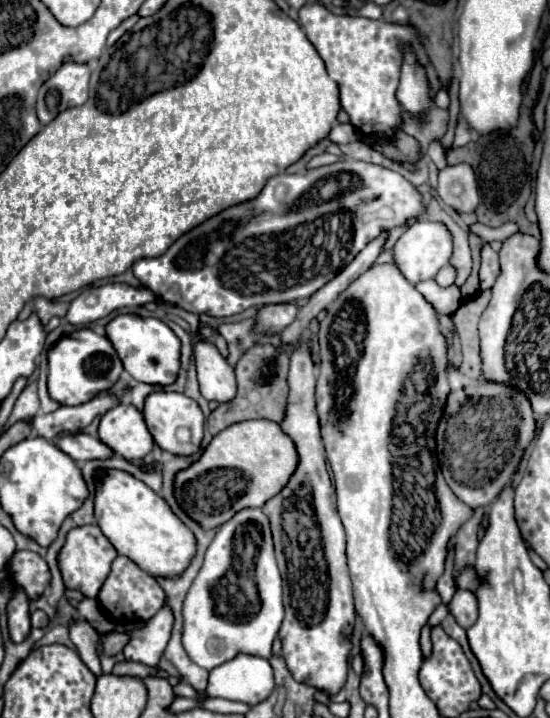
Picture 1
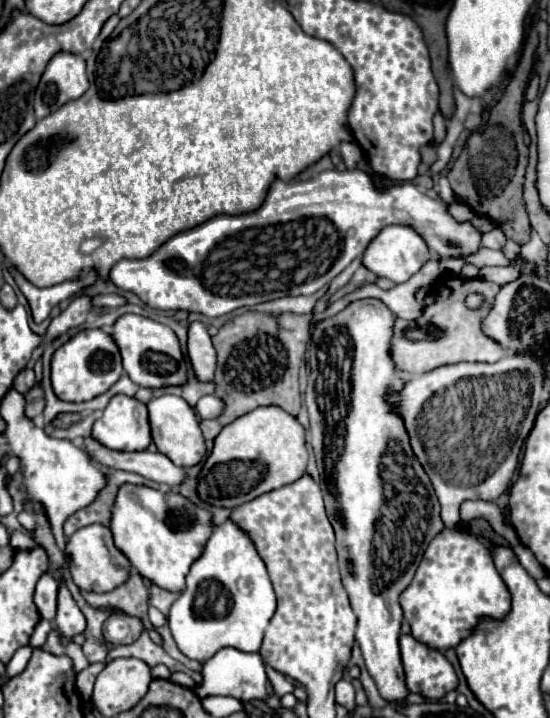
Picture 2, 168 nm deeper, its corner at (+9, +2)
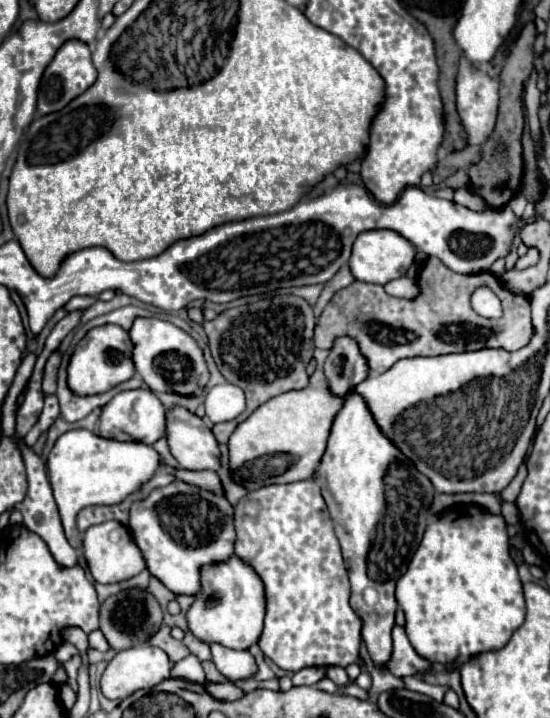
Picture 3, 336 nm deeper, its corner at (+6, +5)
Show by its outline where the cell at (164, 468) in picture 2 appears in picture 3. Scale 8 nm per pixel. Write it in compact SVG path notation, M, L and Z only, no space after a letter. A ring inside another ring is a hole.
M171 470L171 474L175 474L177 478L181 478L183 482L189 482L197 488L203 488L203 490L209 490L209 492L215 492L215 494L223 494L223 486L221 486L221 480L215 472L191 472L191 470Z

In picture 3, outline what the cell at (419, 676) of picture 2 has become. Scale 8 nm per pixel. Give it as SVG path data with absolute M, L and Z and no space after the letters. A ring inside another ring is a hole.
M395 626L393 628L393 652L391 658L387 660L385 666L393 676L403 678L403 676L413 676L417 672L423 672L429 668L429 662L423 660L411 646L405 628L403 626Z

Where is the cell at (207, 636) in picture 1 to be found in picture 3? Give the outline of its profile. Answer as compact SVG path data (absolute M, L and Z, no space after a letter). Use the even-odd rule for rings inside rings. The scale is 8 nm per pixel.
M231 556L229 562L203 568L201 584L203 592L195 596L195 604L187 610L189 630L203 642L219 642L233 650L247 650L251 644L257 644L263 630L265 592L255 570Z

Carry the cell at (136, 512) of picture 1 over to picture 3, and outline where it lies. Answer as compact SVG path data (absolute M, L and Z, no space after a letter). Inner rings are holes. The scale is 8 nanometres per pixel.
M183 480L157 488L149 498L135 502L131 506L129 530L145 554L149 572L175 594L199 594L201 568L207 564L227 562L233 556L233 506L225 496L193 488Z

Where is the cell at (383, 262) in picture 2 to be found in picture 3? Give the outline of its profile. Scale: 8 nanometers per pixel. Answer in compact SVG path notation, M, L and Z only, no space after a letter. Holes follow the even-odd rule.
M367 230L357 236L353 242L353 252L349 258L349 268L355 280L359 282L369 282L369 284L387 284L389 280L395 280L403 276L409 266L415 260L415 246L399 236L393 230Z

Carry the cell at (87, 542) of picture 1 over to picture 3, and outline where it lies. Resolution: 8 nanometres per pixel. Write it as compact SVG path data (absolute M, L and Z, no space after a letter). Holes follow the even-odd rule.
M109 520L97 526L91 526L85 534L83 534L83 552L89 564L89 570L93 574L93 578L101 584L111 584L111 582L123 582L129 580L133 576L137 576L141 570L147 568L145 558L139 550L139 546L135 544L129 528L117 520Z

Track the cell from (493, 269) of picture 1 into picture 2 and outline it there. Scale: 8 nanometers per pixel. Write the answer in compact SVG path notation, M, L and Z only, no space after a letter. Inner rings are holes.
M482 267L478 277L502 285L502 283L508 283L518 277L518 267Z

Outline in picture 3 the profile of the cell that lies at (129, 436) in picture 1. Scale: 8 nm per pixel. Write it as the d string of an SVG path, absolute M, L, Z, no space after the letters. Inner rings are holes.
M147 388L119 392L107 406L103 406L99 434L103 438L113 438L113 440L123 440L123 442L133 440L133 442L153 444L161 436L165 436L165 406Z

